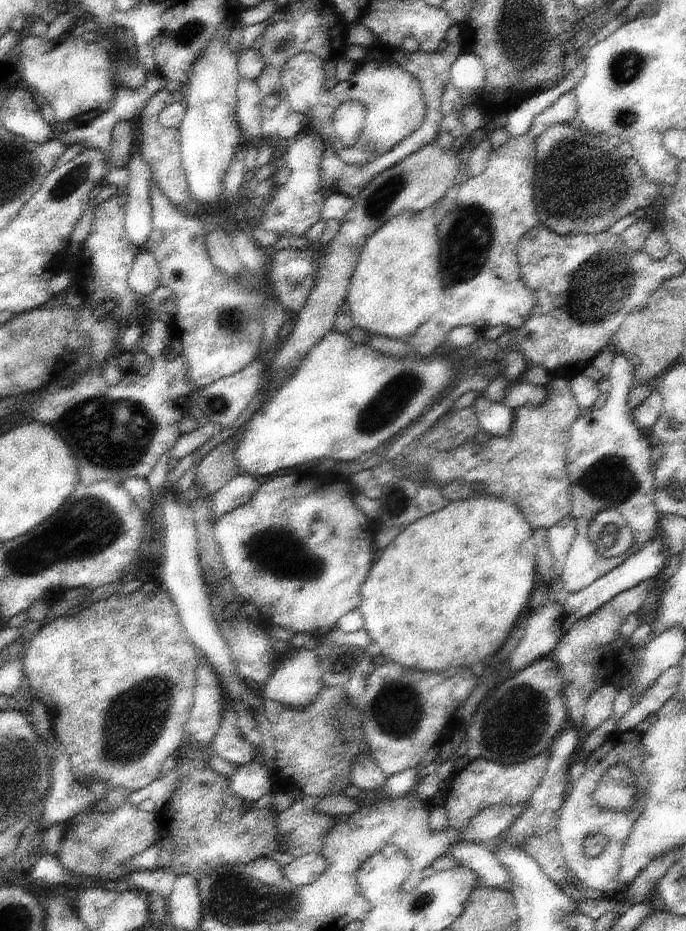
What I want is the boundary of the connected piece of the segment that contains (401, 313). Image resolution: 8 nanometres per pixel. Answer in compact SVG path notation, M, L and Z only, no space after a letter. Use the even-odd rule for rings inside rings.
M435 206L423 212L403 210L389 218L363 244L345 300L353 326L365 330L365 334L405 340L439 312L445 294L443 278L439 276L439 238L433 210Z

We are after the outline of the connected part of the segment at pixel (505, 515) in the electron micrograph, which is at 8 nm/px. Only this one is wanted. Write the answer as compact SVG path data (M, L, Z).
M479 490L475 496L469 496L465 500L455 500L437 510L435 514L429 514L425 518L415 520L409 524L405 530L401 530L395 540L379 552L373 568L369 570L367 580L361 586L361 604L359 604L359 614L365 622L365 632L369 634L371 644L377 648L377 652L399 666L405 666L409 670L417 672L445 672L445 670L459 670L459 666L475 666L479 662L489 662L495 658L495 654L501 650L501 646L507 642L507 638L513 634L513 630L519 626L523 620L527 606L531 602L531 596L537 588L537 578L535 578L535 544L533 544L533 530L527 524L523 512L511 498L497 498L491 496L489 492Z

